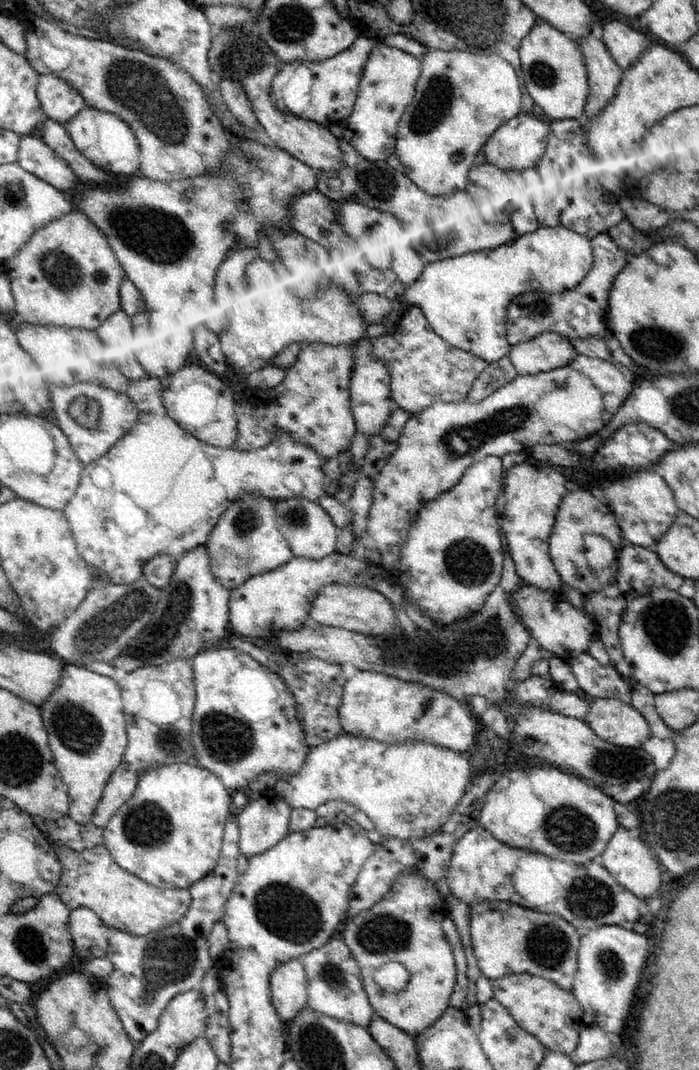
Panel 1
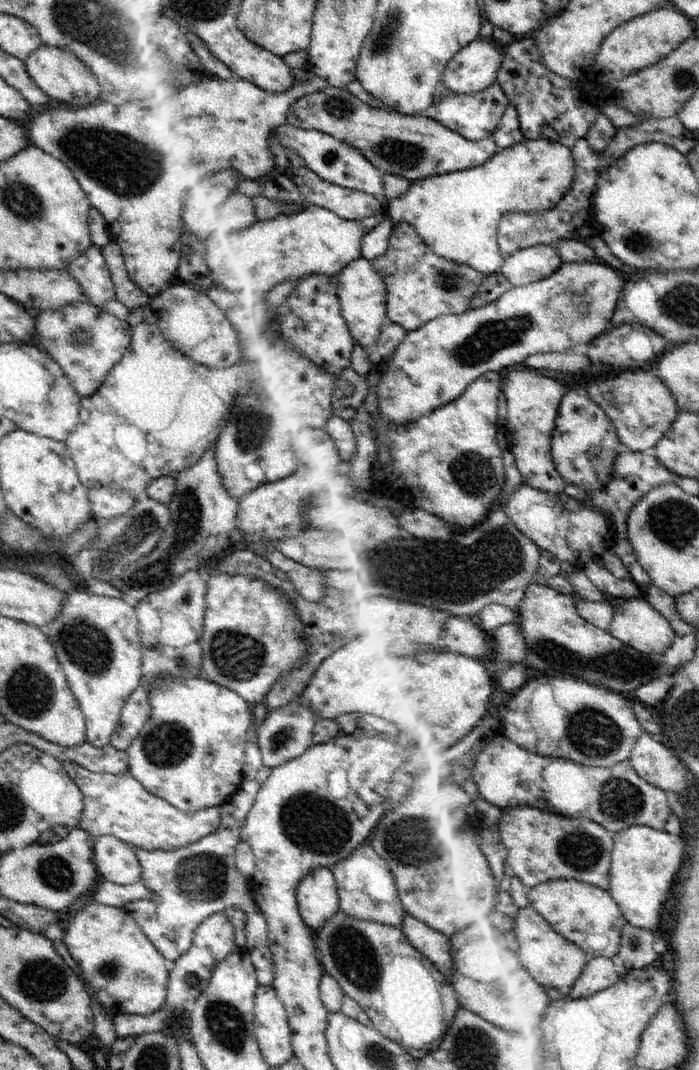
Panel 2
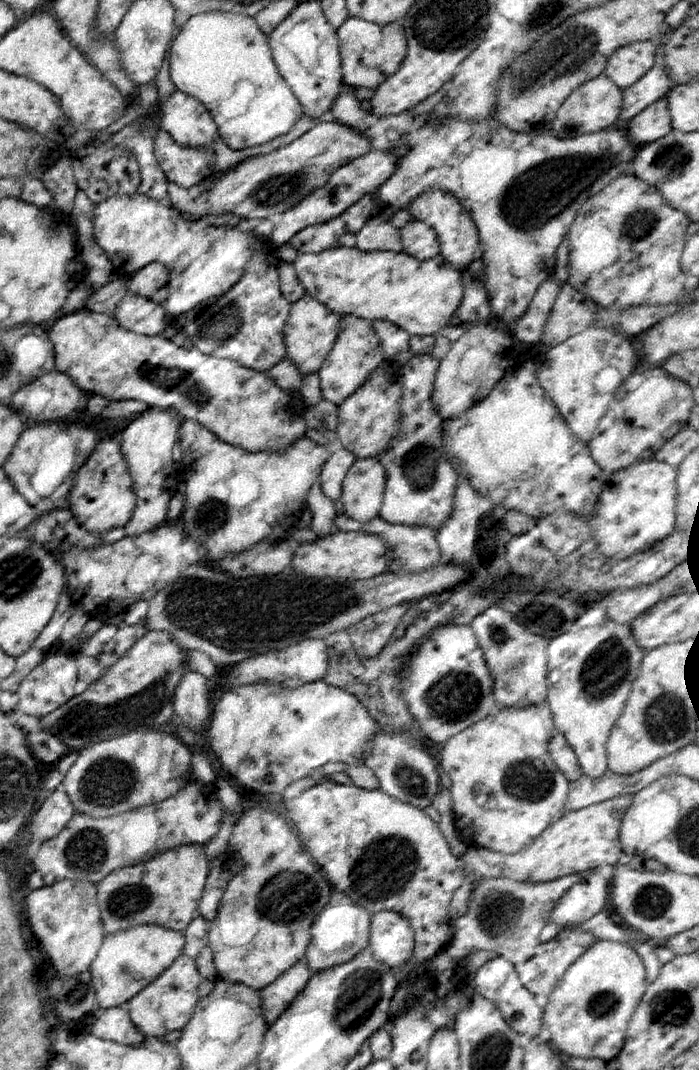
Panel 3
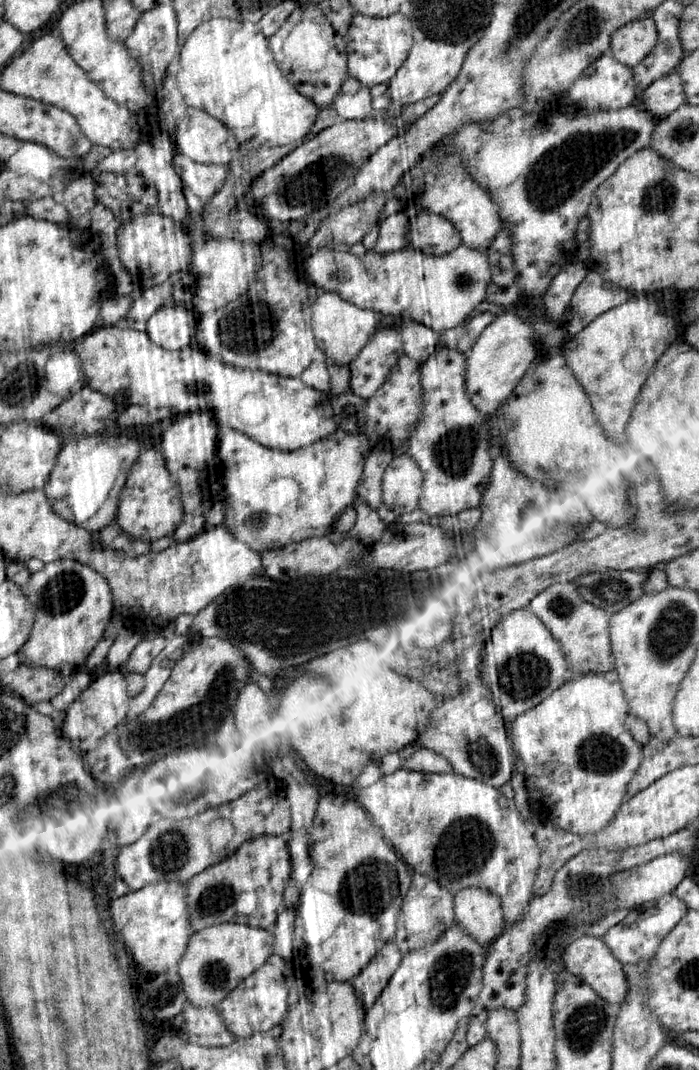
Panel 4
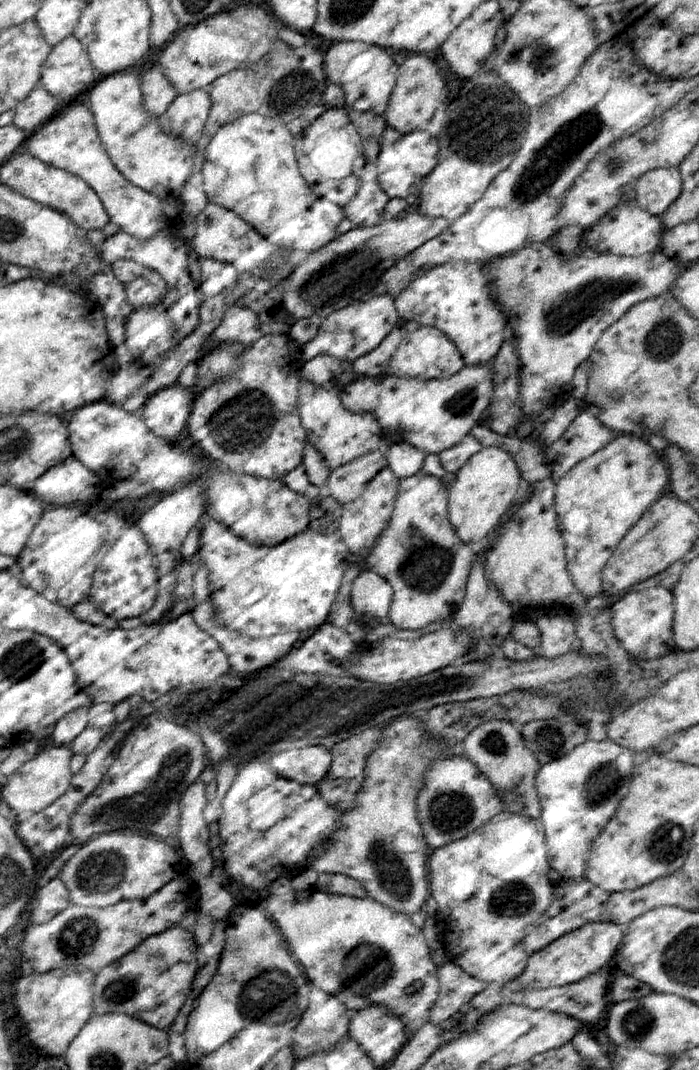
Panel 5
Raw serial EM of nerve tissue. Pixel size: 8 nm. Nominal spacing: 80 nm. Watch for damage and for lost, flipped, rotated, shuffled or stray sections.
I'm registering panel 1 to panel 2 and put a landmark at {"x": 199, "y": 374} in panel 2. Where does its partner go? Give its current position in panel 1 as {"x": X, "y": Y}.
{"x": 203, "y": 455}

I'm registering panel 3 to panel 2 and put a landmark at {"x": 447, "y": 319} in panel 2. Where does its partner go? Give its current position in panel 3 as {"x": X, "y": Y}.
{"x": 222, "y": 363}

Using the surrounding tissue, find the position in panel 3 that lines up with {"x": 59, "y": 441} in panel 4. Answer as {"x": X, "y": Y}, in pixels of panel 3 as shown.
{"x": 26, "y": 419}

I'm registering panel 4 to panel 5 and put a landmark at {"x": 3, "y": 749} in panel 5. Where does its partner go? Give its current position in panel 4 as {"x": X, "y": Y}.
{"x": 58, "y": 681}

